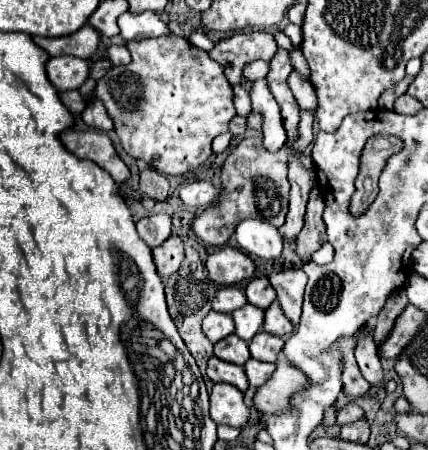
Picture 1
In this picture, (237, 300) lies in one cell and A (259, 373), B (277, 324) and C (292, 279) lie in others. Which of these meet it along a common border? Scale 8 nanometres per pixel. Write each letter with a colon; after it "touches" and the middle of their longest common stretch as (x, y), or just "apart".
A: apart
B: apart
C: apart

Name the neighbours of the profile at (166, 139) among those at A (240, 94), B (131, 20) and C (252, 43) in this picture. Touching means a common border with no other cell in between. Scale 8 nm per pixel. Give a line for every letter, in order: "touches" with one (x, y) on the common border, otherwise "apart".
A: touches (233, 101)
B: touches (148, 37)
C: touches (222, 69)

